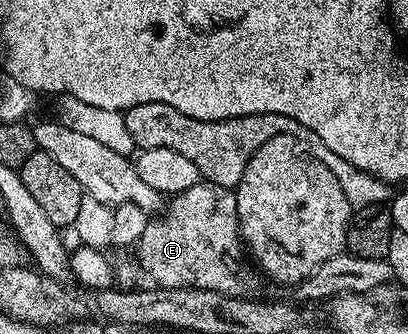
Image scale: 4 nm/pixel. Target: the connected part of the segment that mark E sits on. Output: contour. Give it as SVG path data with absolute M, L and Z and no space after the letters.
M200 182L170 197L165 211L145 226L137 251L140 269L146 275L148 272L158 287L217 290L221 294L248 298L258 293L255 291L260 277L239 234L237 198L225 186Z

